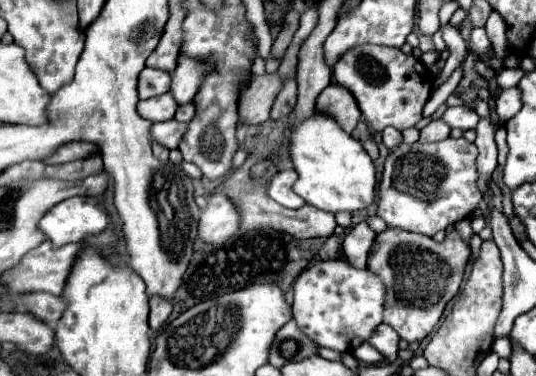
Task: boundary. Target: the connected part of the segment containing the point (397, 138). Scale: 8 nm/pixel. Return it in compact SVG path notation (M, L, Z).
M385 128L383 130L383 144L391 150L391 148L395 148L397 144L401 144L401 140L403 140L403 136L401 136L401 132L397 130L397 128Z

